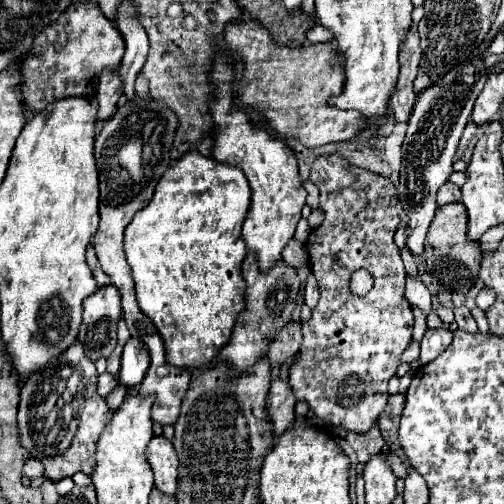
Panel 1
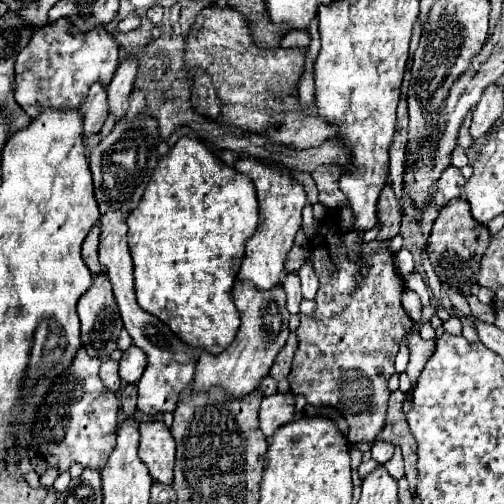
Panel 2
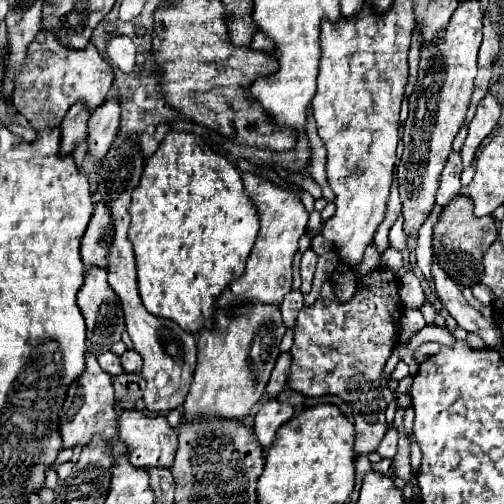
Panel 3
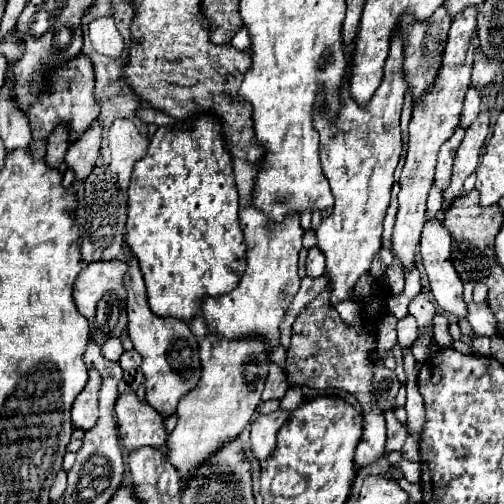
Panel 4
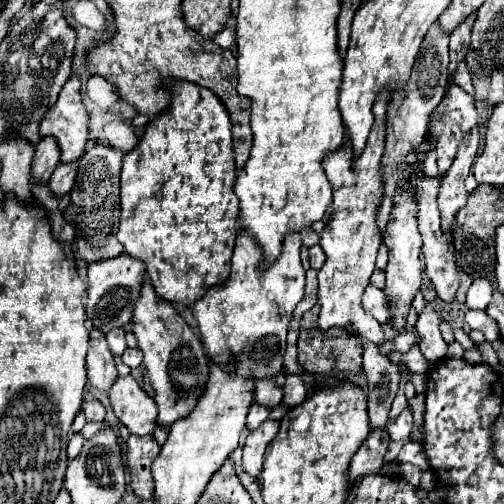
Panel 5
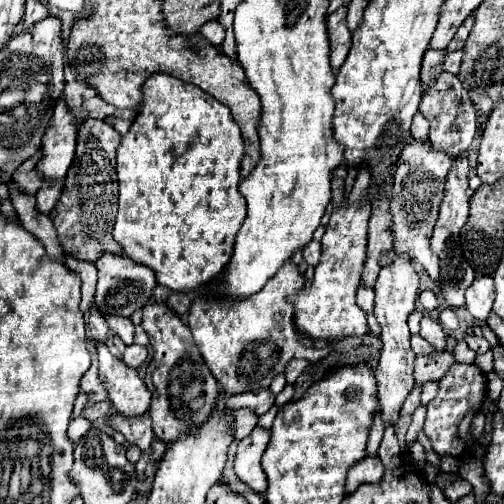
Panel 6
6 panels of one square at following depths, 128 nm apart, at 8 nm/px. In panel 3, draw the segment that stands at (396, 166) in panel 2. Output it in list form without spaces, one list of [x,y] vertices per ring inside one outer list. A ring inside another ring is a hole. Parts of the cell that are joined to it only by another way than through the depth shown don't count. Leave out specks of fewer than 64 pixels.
[[[402,216],[394,222],[394,226],[390,228],[390,246],[392,248],[396,248],[400,254],[402,254],[402,258],[404,258],[404,268],[410,272],[412,270],[412,264],[410,264],[410,250],[408,250],[408,246],[406,246],[406,234],[404,234],[404,230],[402,230]]]

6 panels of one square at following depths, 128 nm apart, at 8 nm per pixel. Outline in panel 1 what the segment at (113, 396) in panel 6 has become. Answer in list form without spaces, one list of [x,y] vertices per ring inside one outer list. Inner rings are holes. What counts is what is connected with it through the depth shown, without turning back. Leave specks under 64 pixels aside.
[[[154,436],[146,448],[146,456],[154,472],[154,486],[164,494],[174,496],[178,480],[178,458],[172,442],[164,436]]]

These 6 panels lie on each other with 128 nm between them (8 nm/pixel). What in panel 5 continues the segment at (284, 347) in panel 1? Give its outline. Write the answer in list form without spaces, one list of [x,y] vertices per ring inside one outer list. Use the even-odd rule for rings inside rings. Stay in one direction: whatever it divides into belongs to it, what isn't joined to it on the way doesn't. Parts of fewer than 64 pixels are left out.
[[[258,380],[254,388],[254,404],[264,408],[276,408],[282,402],[282,388],[278,388],[272,380]]]

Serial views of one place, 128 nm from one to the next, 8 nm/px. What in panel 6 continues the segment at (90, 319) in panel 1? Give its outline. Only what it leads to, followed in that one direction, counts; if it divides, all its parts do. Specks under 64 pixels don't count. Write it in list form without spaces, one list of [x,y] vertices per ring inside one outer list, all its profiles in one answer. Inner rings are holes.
[[[104,254],[96,260],[98,268],[98,284],[96,284],[96,306],[102,316],[132,316],[136,310],[144,308],[152,298],[152,290],[156,288],[156,276],[150,268],[128,260],[124,254]]]

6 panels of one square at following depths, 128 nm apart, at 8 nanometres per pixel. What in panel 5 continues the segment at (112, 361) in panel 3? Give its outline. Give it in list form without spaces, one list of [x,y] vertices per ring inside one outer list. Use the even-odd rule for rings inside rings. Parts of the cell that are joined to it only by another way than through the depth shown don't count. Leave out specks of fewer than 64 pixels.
[[[112,328],[112,332],[106,334],[106,340],[114,354],[122,354],[126,350],[126,330],[124,328]]]

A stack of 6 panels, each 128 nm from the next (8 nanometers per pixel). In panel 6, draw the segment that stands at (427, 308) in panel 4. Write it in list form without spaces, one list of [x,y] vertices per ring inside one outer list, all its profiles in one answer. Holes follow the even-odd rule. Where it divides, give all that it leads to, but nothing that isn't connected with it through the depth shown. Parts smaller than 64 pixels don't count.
[[[424,316],[422,318],[422,324],[420,324],[420,336],[430,342],[436,350],[444,350],[446,348],[446,334],[442,330],[442,326],[432,320],[430,316]]]

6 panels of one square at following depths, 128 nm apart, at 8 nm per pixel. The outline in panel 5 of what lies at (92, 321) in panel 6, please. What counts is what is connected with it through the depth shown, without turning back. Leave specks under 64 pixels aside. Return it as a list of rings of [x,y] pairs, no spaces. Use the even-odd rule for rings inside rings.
[[[92,328],[90,332],[90,346],[86,354],[86,370],[88,370],[88,380],[92,386],[108,392],[110,384],[118,376],[114,356],[108,352],[108,342],[106,336],[100,334],[98,328]]]

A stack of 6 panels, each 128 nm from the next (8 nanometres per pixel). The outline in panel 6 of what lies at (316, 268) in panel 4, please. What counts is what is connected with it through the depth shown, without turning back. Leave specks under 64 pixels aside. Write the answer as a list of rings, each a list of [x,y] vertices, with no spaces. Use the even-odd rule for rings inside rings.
[[[312,240],[302,248],[302,256],[304,256],[304,260],[313,267],[315,267],[315,265],[320,261],[321,253],[321,244],[316,240]]]

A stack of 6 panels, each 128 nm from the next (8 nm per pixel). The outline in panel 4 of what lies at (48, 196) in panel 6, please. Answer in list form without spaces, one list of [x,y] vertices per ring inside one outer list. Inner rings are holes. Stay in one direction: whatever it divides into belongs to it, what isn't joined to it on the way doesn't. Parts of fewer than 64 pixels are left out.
[[[98,122],[88,128],[66,152],[66,166],[74,172],[76,180],[86,180],[86,176],[92,172],[96,158],[100,156],[100,126]]]

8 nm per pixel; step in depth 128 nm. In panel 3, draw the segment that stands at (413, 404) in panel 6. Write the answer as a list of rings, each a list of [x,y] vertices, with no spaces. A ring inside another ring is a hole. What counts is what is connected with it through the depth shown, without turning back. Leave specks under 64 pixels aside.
[[[390,424],[386,430],[386,436],[384,436],[384,440],[376,452],[382,458],[394,458],[396,450],[398,450],[398,428],[396,428],[396,424]]]

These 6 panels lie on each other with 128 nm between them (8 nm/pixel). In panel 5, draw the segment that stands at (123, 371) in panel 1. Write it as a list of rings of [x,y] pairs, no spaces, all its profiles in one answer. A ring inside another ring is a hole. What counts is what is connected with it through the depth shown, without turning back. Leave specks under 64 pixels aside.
[[[126,348],[126,352],[122,354],[122,362],[130,368],[138,368],[142,364],[142,352],[140,348]]]

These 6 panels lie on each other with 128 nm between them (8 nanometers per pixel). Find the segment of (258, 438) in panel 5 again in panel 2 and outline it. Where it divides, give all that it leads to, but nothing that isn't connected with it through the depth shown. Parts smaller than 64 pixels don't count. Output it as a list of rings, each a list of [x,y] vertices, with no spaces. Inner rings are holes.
[[[272,394],[264,396],[260,406],[260,430],[270,440],[276,428],[294,418],[294,398],[292,394]]]

